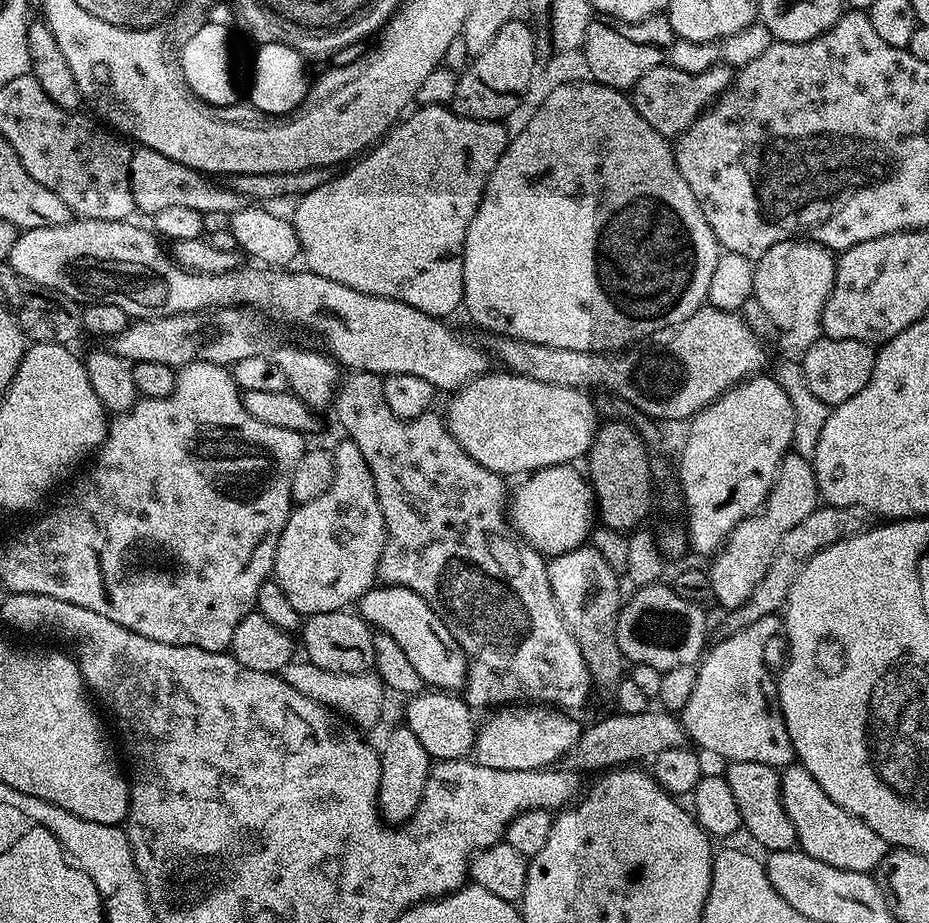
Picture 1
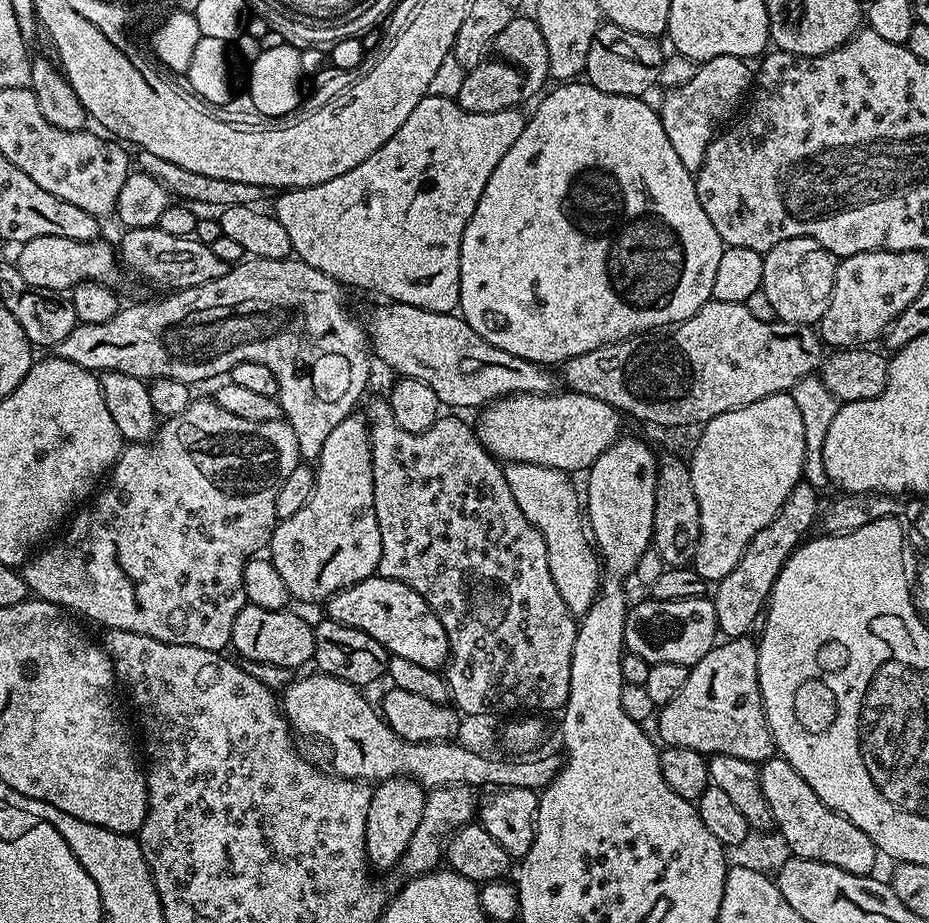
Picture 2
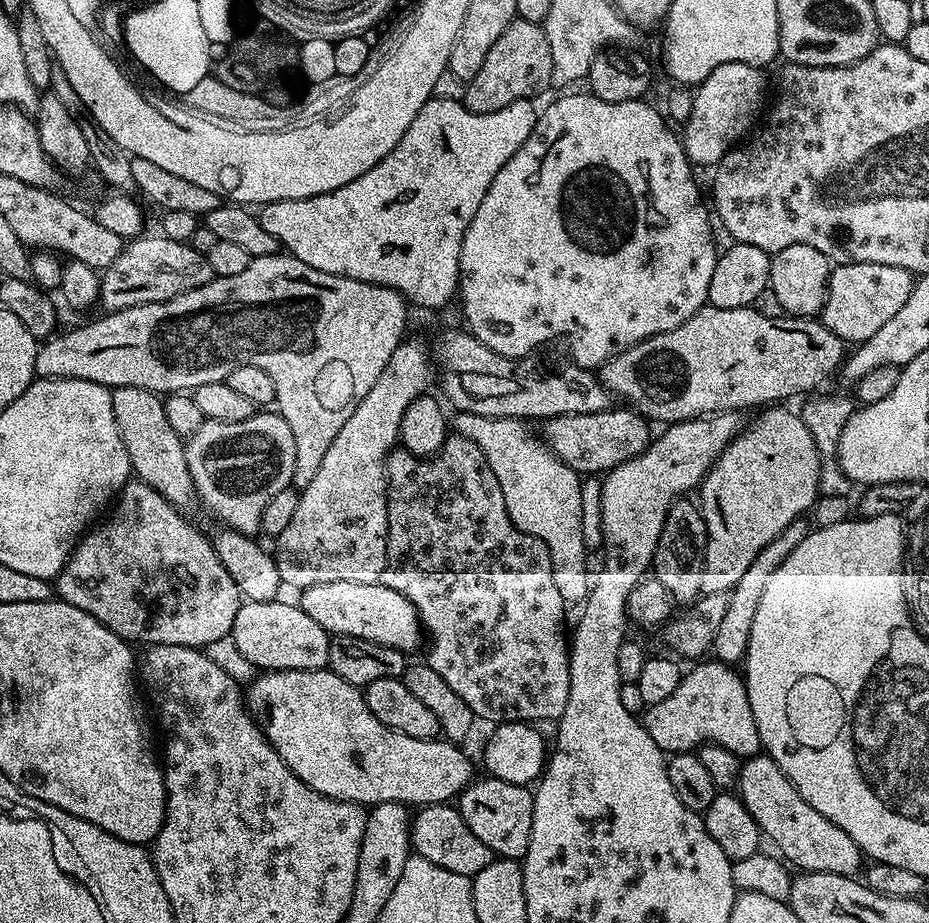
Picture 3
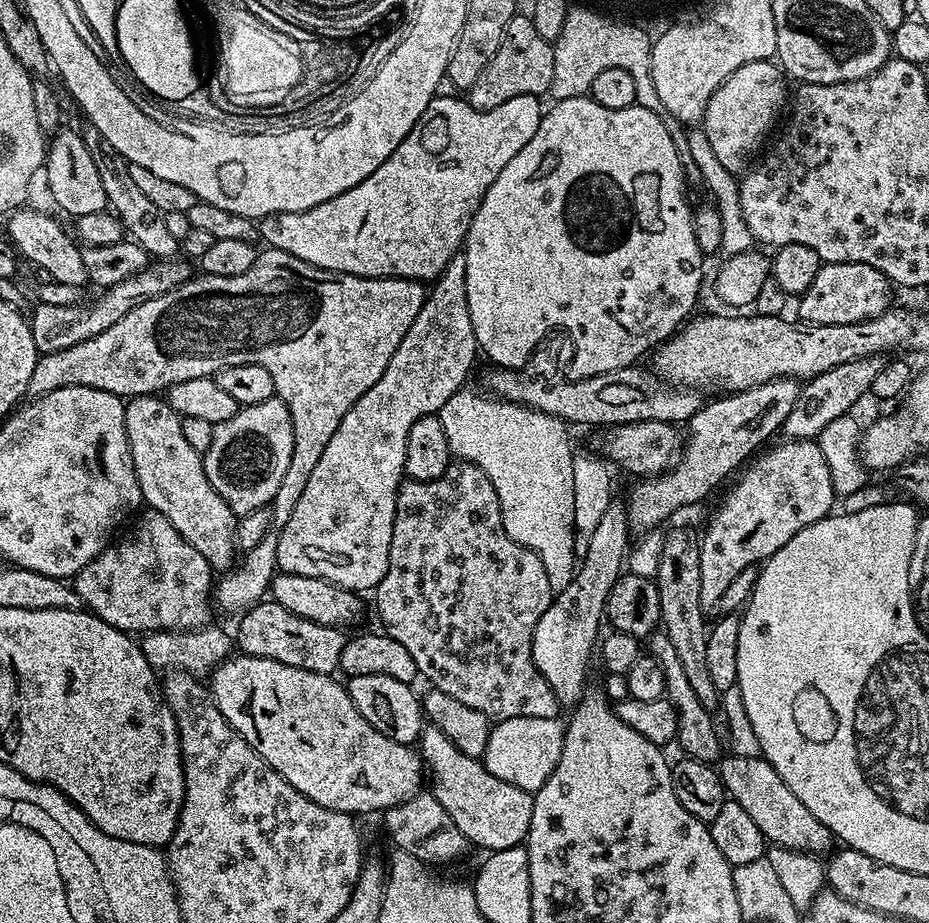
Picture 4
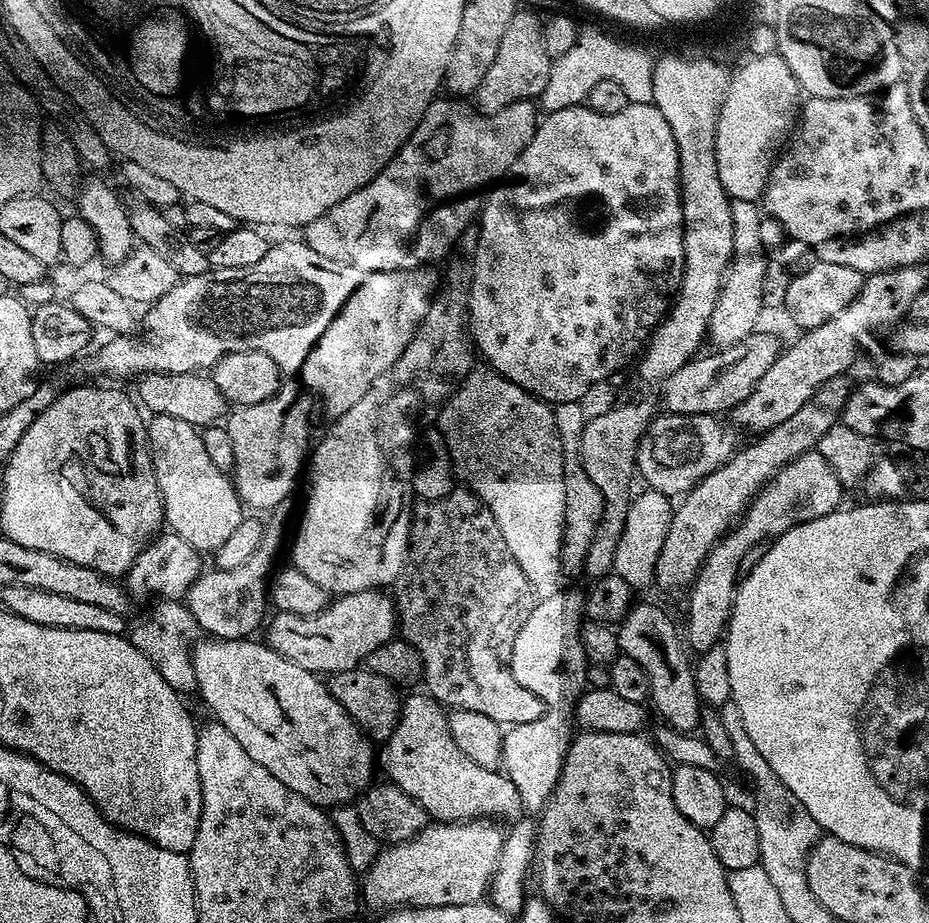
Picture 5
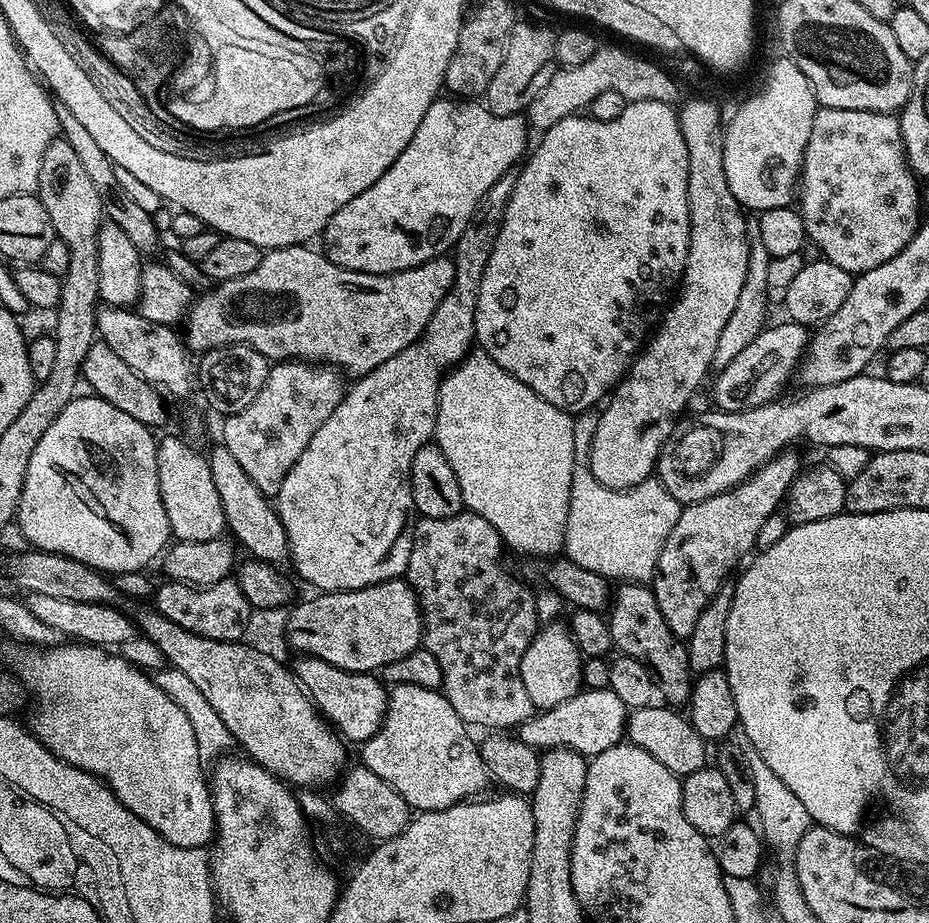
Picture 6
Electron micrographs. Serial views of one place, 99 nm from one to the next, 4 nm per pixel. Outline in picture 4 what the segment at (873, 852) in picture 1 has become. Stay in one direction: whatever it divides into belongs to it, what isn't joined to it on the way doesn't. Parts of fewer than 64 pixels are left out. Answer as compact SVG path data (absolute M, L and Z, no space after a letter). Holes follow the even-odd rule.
M724 754L718 761L718 771L725 793L731 800L738 802L746 814L750 814L750 819L758 826L758 830L762 830L769 845L811 854L828 854L833 851L834 837L831 830L822 826L822 822L818 822L818 818L806 810L802 798L798 798L798 794L794 794L794 790L782 782L778 770L774 770L774 766L770 766L770 762L763 756Z

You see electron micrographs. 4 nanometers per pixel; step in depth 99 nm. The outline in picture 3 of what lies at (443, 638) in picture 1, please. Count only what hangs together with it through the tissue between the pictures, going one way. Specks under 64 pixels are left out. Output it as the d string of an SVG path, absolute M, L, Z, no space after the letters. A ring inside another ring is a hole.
M322 582L299 593L298 607L332 636L366 638L394 650L411 654L422 640L422 625L416 608L398 590L382 583Z

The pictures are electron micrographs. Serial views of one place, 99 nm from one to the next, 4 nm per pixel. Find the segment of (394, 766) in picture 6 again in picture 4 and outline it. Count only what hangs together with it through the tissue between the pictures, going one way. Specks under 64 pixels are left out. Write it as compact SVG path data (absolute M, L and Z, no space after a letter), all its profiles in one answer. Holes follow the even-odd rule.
M428 726L420 733L418 751L430 773L431 794L450 814L451 821L465 835L469 845L476 847L477 844L493 853L510 850L527 841L533 793L502 778L494 778L477 757L462 754L462 750L458 750L458 746L454 746L454 742L437 728Z

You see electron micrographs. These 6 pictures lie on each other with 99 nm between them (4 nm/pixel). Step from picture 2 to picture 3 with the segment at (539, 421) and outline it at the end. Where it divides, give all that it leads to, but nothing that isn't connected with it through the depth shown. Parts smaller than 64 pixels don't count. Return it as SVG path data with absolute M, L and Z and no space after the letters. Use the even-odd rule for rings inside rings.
M609 406L594 414L566 414L554 416L543 425L543 439L552 453L575 472L600 472L606 474L614 466L642 454L648 449L649 421L628 406Z

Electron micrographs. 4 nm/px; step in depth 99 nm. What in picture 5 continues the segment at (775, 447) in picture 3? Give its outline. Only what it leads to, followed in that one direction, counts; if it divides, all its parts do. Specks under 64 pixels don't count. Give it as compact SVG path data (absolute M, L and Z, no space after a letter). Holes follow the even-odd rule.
M817 450L796 458L766 485L755 503L749 507L739 527L716 545L691 589L686 644L693 653L708 652L725 639L736 601L736 590L742 580L742 558L746 558L749 550L775 540L794 526L837 511L841 507L840 494L842 487L837 474L834 474L830 463Z

